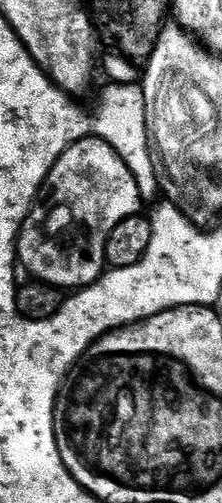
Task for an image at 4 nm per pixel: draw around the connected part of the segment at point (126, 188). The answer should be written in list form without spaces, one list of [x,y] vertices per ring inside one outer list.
[[[97,137],[78,140],[62,152],[62,156],[48,173],[36,205],[20,227],[20,237],[16,243],[19,265],[21,262],[36,277],[33,279],[37,283],[54,286],[64,292],[89,286],[105,273],[104,249],[110,232],[114,232],[114,228],[118,228],[122,220],[137,217],[141,213],[140,207],[142,201],[135,178],[130,168],[119,158],[118,152]]]

